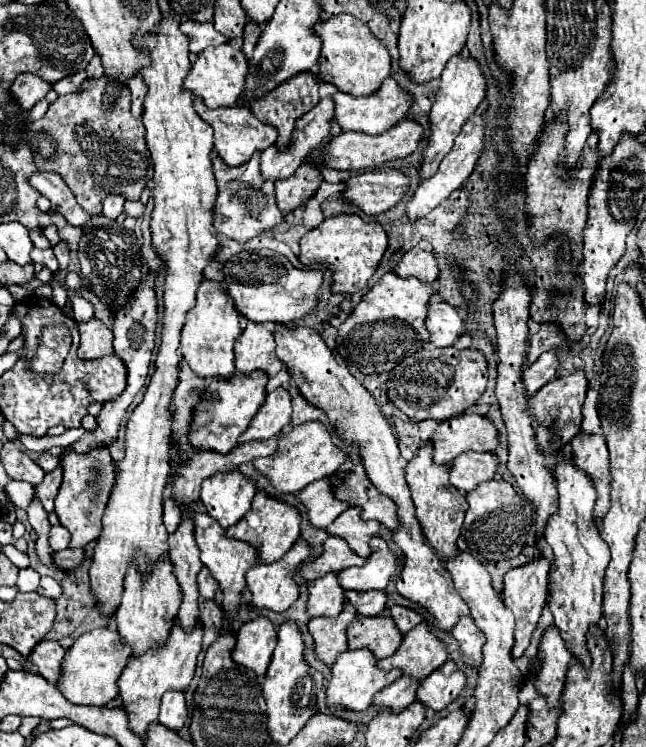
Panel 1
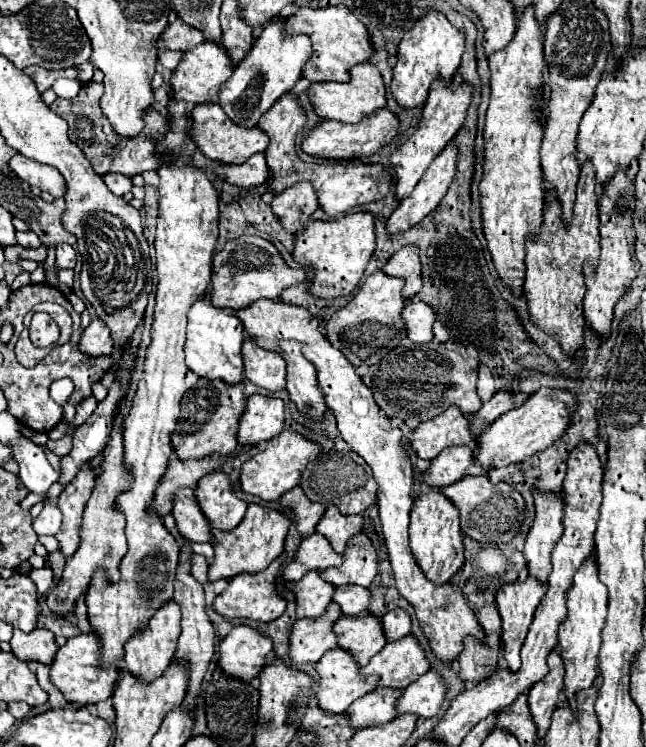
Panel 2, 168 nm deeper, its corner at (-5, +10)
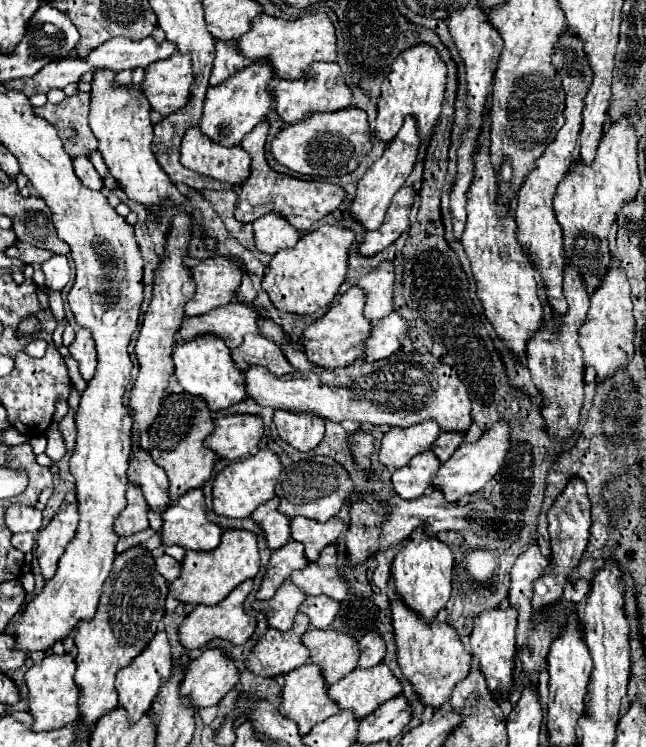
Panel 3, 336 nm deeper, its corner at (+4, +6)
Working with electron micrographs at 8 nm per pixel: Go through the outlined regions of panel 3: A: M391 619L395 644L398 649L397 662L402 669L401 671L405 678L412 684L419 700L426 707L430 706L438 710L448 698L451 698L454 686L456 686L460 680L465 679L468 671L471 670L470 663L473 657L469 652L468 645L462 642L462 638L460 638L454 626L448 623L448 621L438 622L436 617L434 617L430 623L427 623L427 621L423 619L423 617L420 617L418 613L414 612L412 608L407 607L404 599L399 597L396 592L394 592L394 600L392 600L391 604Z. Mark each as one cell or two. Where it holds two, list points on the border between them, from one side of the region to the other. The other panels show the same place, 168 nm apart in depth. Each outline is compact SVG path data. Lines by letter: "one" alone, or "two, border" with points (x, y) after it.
A: one

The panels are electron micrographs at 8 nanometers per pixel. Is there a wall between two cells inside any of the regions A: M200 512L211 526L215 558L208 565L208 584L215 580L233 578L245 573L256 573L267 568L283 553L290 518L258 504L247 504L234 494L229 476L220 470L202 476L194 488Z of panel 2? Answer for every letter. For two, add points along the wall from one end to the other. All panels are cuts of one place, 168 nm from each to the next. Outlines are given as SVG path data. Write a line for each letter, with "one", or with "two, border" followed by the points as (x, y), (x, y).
A: two, border (248, 505), (240, 521), (228, 531), (211, 529)

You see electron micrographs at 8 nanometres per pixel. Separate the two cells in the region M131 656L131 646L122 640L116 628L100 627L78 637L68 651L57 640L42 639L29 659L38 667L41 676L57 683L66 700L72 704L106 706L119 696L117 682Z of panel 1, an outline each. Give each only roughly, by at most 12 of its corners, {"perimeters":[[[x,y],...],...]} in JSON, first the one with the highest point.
{"perimeters":[[[95,628],[66,652],[57,686],[72,704],[106,706],[131,646]],[[42,639],[29,656],[49,682],[61,677],[66,650]]]}

